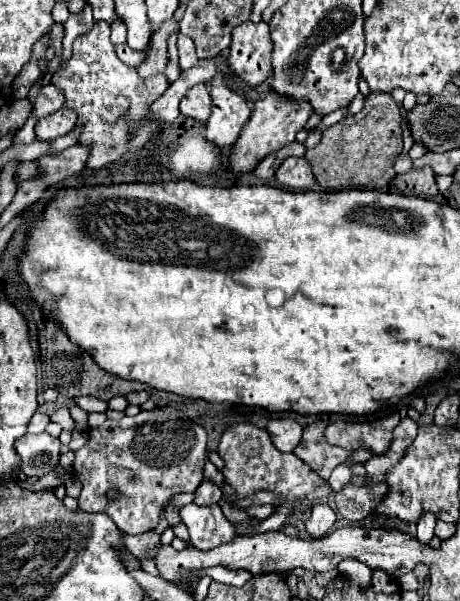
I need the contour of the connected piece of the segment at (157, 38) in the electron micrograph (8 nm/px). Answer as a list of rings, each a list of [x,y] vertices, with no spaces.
[[[172,16],[168,18],[166,22],[162,22],[162,26],[152,34],[150,38],[150,44],[146,46],[146,62],[142,62],[138,70],[138,74],[142,78],[150,78],[152,74],[158,74],[158,72],[164,72],[166,64],[168,64],[168,52],[166,52],[166,40],[172,32],[178,30],[178,20]]]

